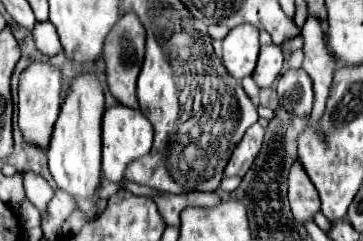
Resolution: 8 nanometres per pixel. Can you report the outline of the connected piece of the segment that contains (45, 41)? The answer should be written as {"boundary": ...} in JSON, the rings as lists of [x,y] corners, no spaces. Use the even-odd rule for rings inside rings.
{"boundary":[[[36,22],[34,42],[36,42],[36,48],[46,56],[56,56],[62,50],[58,32],[56,32],[54,24],[50,24],[50,22]]]}

